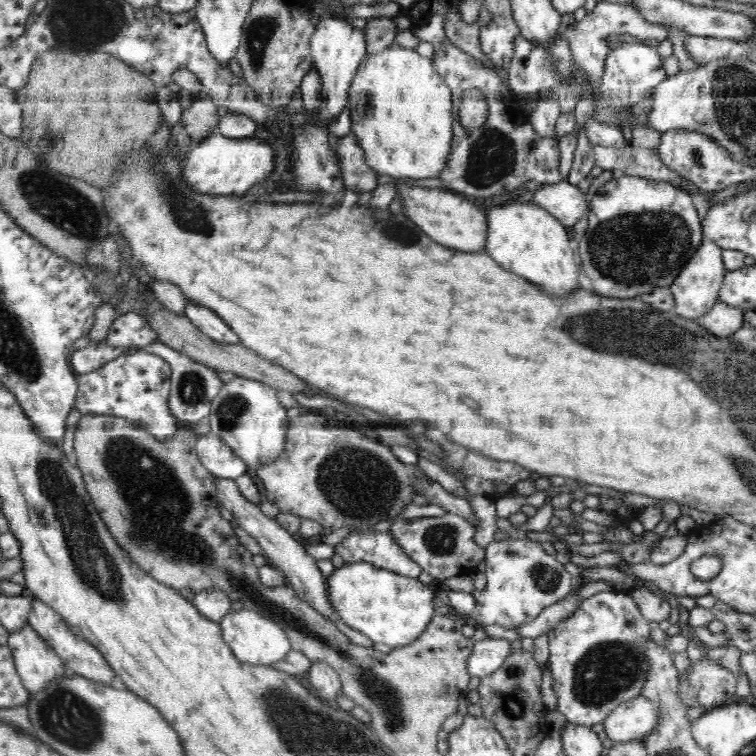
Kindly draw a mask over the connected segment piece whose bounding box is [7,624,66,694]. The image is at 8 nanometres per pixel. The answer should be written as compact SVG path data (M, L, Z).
M30 624L23 626L18 632L9 633L7 645L12 651L17 673L30 694L40 692L45 685L57 677L66 676L62 659Z

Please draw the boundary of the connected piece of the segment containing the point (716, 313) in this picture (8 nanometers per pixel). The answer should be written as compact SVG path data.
M719 301L710 312L700 316L696 321L714 336L726 338L743 327L744 313L741 308L728 306Z

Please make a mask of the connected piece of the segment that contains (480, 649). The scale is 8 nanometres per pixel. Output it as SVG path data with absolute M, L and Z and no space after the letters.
M487 637L480 641L473 641L474 646L467 660L467 669L470 676L488 676L507 659L515 645L507 639L493 639Z

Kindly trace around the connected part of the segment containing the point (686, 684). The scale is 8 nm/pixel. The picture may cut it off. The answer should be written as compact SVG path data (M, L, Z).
M702 658L692 664L688 676L679 683L677 694L685 707L706 706L708 709L708 706L724 706L726 700L732 702L738 679L716 660Z

